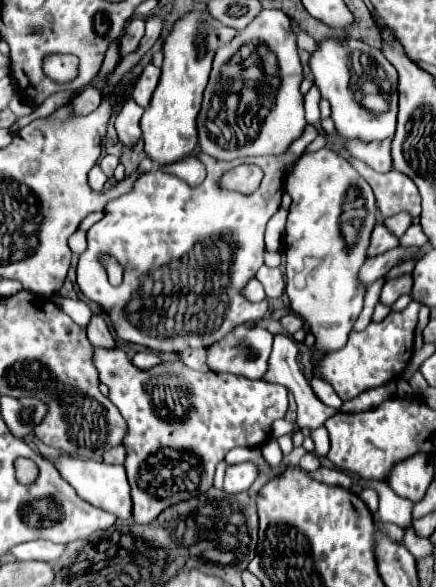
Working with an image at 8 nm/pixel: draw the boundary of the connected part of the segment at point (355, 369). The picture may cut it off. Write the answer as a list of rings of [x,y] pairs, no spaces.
[[[411,300],[411,304],[401,312],[389,312],[385,320],[371,322],[363,332],[351,332],[347,344],[337,352],[319,352],[315,346],[309,348],[313,372],[321,376],[341,400],[351,400],[357,394],[383,386],[391,380],[399,380],[407,368],[407,362],[413,356],[413,336],[417,326],[419,302]]]

